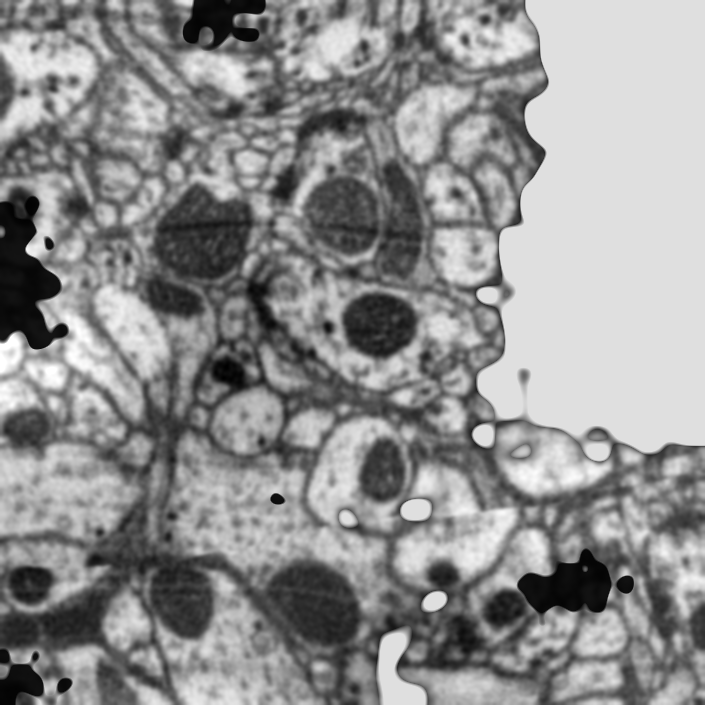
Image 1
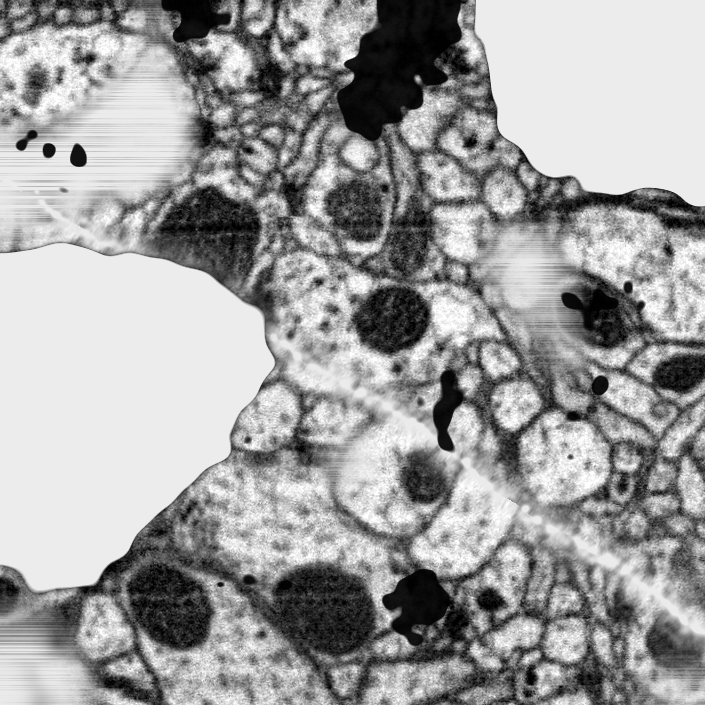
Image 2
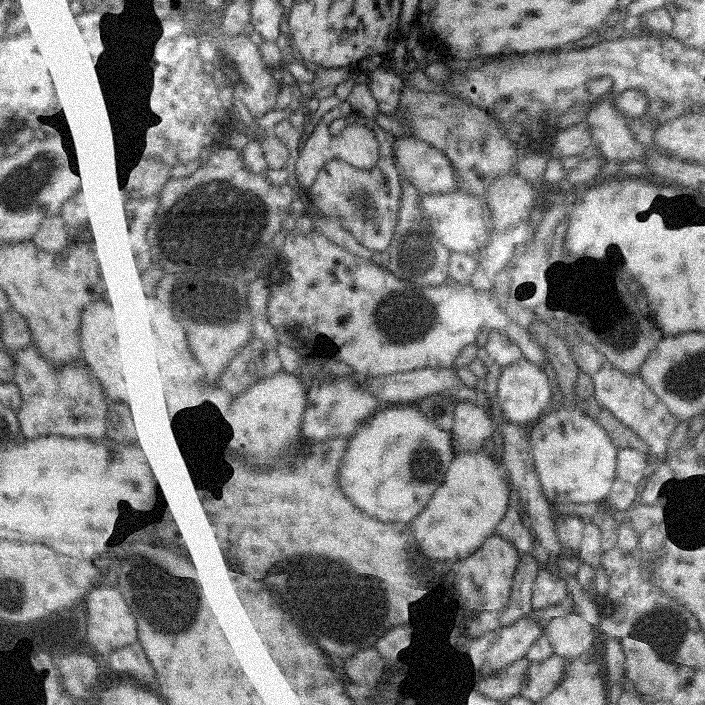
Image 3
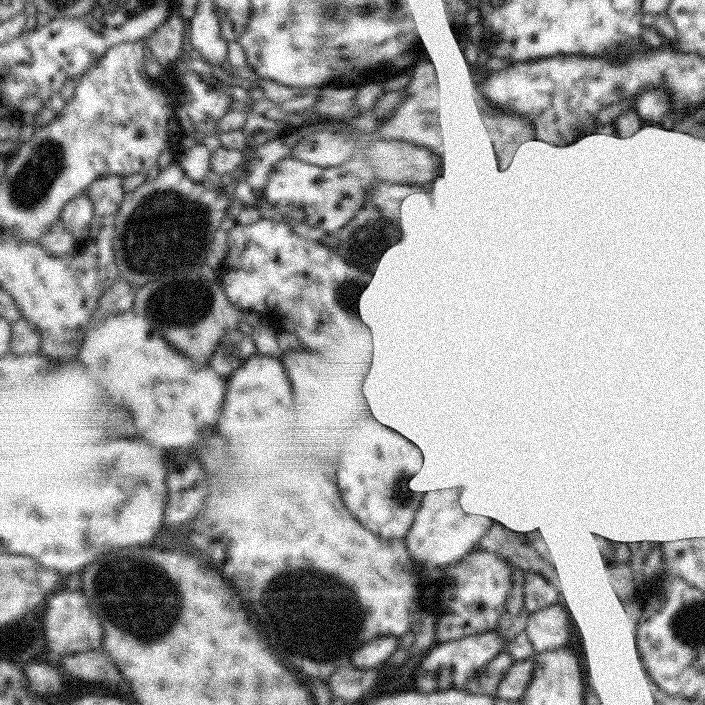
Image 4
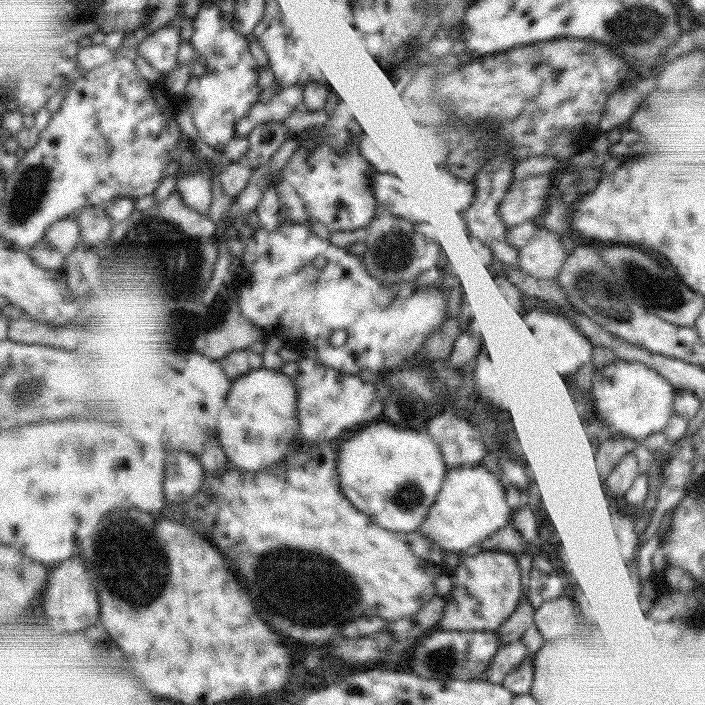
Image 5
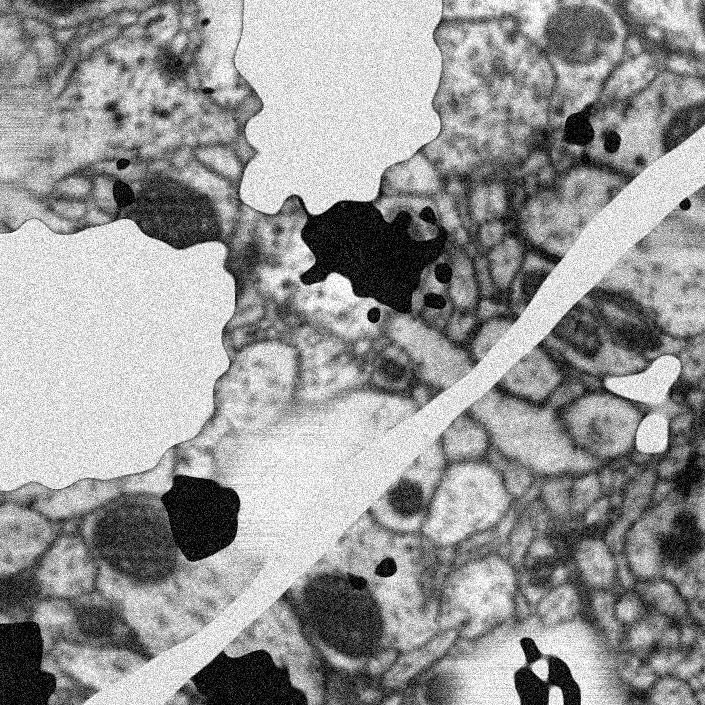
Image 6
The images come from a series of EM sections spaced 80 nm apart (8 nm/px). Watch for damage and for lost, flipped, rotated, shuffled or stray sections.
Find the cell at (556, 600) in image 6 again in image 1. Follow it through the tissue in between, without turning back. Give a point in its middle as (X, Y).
(604, 635)

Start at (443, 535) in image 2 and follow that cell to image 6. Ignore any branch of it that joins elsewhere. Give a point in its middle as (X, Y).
(469, 500)

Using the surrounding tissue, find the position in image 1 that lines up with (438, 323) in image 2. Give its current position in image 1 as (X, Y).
(424, 327)

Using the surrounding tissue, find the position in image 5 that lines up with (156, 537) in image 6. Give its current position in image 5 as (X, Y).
(146, 547)

